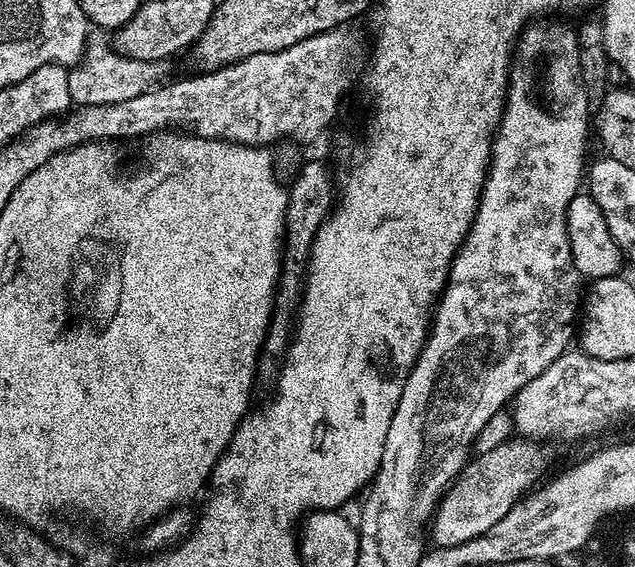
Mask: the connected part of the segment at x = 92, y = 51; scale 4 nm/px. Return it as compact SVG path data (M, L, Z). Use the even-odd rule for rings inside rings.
M93 29L86 35L86 48L78 66L67 71L69 76L69 96L71 103L78 108L92 105L123 103L159 83L161 65L157 62L140 61L125 57L113 48L101 29Z

